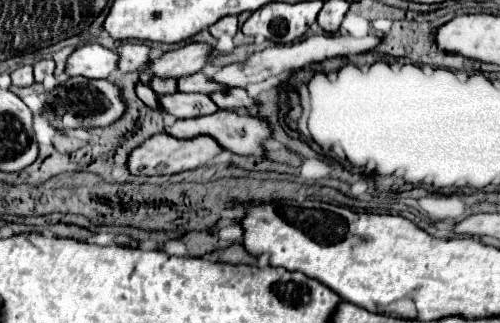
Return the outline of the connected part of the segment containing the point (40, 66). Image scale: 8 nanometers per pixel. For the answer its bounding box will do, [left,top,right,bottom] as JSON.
[34,60,54,82]

